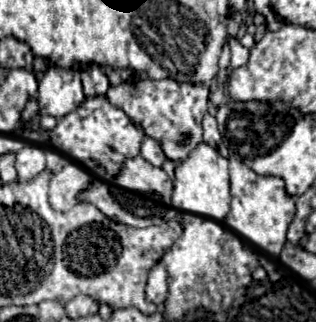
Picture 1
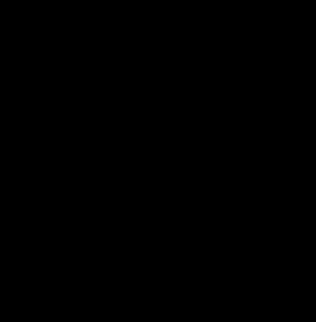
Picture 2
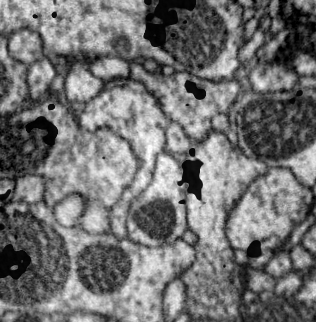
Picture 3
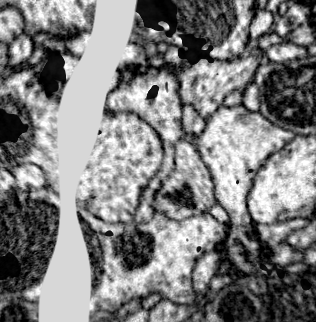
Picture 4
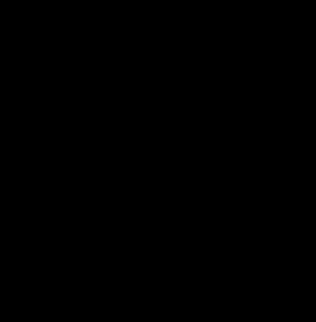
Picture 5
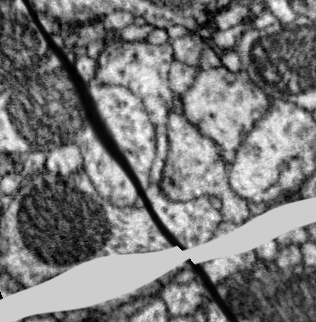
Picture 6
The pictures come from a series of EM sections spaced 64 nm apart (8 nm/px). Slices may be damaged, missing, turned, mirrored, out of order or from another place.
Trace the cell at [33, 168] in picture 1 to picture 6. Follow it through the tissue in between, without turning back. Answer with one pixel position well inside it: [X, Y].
[62, 161]

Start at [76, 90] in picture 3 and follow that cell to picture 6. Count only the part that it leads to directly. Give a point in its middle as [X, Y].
[86, 68]

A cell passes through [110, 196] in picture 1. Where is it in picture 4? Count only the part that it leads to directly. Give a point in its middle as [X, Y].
[189, 194]

